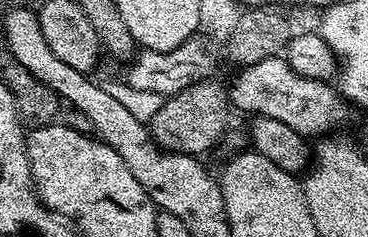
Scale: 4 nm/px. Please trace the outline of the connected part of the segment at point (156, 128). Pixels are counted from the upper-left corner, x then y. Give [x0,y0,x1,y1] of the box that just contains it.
[151,79,231,155]

